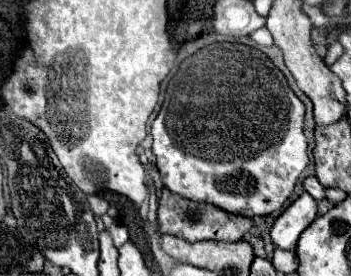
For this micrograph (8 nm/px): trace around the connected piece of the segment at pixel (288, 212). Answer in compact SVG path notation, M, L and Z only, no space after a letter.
M303 192L273 222L269 230L273 244L281 250L295 250L299 234L315 220L315 216L317 216L317 202L307 192Z

